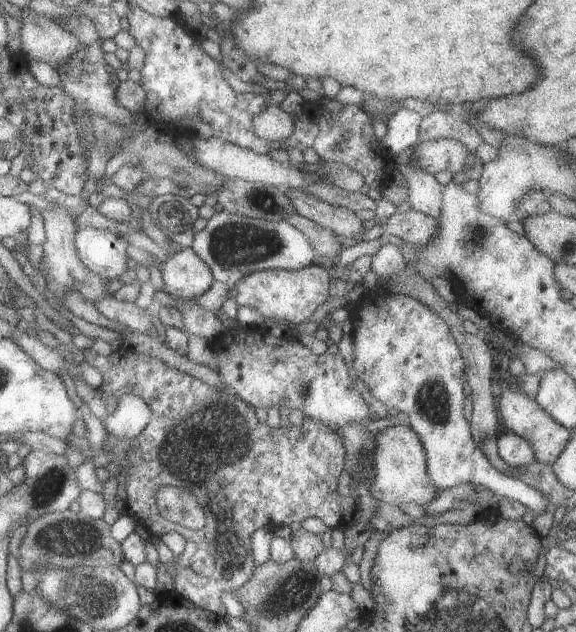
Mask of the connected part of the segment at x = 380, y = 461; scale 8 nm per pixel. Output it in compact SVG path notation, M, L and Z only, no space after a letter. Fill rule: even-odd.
M406 423L385 428L375 436L375 444L377 444L373 454L375 476L371 484L371 496L380 502L396 507L400 504L423 505L431 502L438 491L429 478L431 474L427 474L425 450L415 430Z

